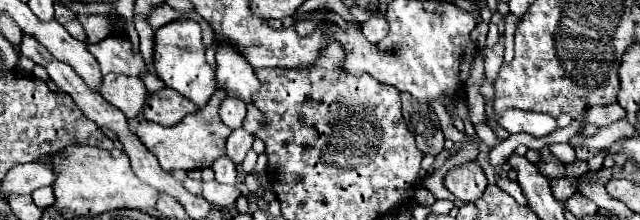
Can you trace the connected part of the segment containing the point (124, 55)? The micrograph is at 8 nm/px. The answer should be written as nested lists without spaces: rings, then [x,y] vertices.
[[[106,37],[98,43],[88,45],[88,51],[100,63],[102,75],[114,71],[122,75],[140,77],[140,73],[146,71],[146,63],[142,61],[142,55],[132,53],[132,45],[128,37]]]

